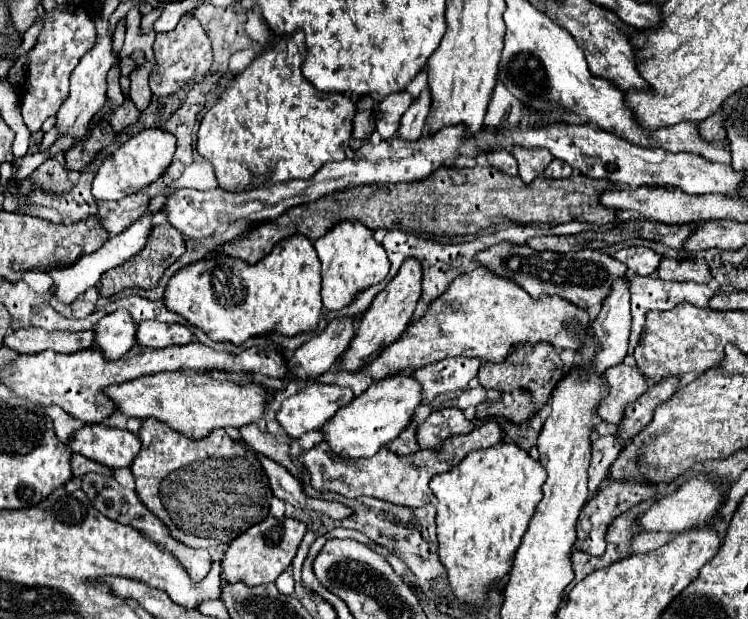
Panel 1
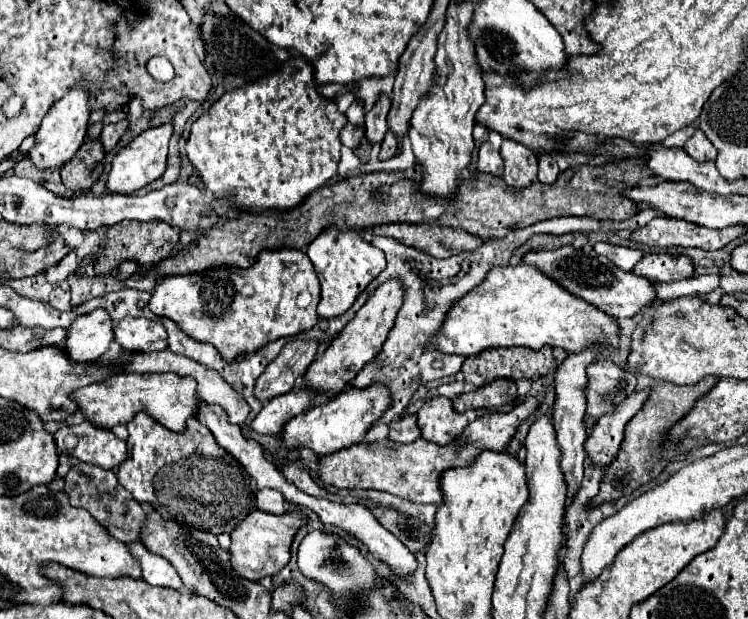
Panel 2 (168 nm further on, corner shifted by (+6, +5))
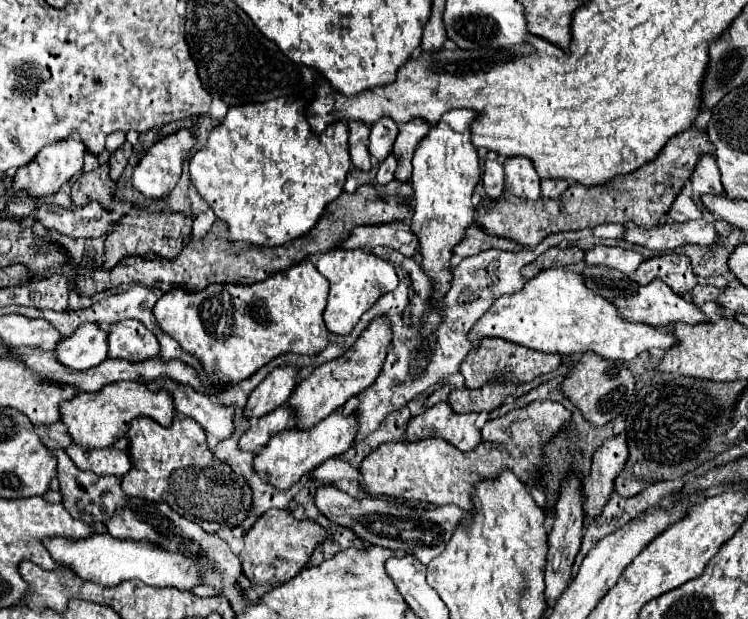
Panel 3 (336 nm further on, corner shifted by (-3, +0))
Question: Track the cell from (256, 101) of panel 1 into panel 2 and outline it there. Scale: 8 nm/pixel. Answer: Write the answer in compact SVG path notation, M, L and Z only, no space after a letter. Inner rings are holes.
M292 56L292 62L282 64L282 68L270 78L246 84L230 94L224 92L222 98L192 124L192 132L186 142L186 156L214 198L226 198L240 210L284 212L296 208L304 198L308 198L308 194L336 176L342 146L338 134L344 124L346 116L338 112L336 102L318 94L310 64L302 56Z

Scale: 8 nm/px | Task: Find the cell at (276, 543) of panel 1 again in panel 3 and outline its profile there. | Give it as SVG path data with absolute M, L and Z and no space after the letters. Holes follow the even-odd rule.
M271 509L263 513L257 519L257 523L245 533L245 547L241 551L243 575L251 583L256 582L256 584L285 583L293 579L307 565L315 545L321 543L325 537L327 531L319 523L309 519L299 521L289 511Z

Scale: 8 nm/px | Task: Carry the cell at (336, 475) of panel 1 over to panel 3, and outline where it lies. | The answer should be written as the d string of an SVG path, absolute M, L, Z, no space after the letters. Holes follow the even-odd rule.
M543 399L533 401L521 409L513 409L501 419L509 419L501 425L501 431L517 431L509 435L509 439L501 443L481 441L477 449L469 453L461 453L457 447L449 445L445 439L423 439L423 441L397 441L397 443L385 443L377 447L377 453L369 453L371 457L365 457L361 463L361 489L367 495L389 495L405 501L421 501L429 505L457 505L463 511L471 511L471 493L473 483L497 477L501 469L513 469L513 473L523 481L535 481L537 471L543 467L541 461L541 445L555 435L567 421L571 413L555 401Z

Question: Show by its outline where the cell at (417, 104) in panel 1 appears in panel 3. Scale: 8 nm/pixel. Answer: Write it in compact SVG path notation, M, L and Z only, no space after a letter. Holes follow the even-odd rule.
M391 153L383 163L381 163L381 167L379 167L379 171L377 171L377 181L379 183L389 183L389 181L393 181L393 177L395 177L395 167L397 167L397 157Z

